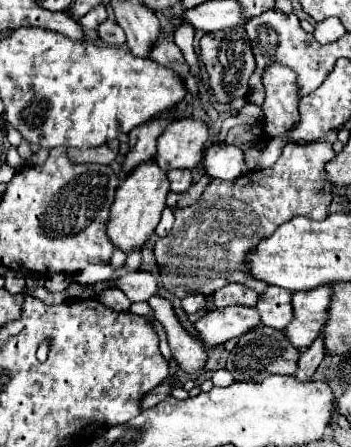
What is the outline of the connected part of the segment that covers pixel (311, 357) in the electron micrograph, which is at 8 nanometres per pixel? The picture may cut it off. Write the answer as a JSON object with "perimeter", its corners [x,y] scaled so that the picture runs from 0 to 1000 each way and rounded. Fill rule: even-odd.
{"perimeter":[[[906,754],[906,758],[895,758],[895,767],[855,794],[843,843],[849,843],[849,848],[883,848],[883,843],[895,839],[895,830],[906,826],[912,808],[923,803],[923,794],[929,794],[929,781],[917,776],[917,754]]]}

